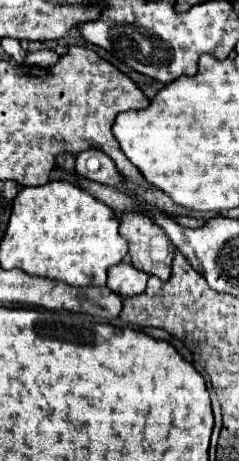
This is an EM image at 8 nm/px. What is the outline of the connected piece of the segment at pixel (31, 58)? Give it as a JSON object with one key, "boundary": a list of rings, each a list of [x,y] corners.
{"boundary":[[[44,49],[28,52],[25,58],[25,64],[40,68],[51,68],[58,62],[58,60],[59,56],[54,50]]]}

